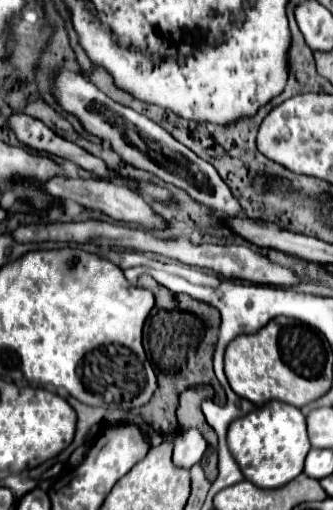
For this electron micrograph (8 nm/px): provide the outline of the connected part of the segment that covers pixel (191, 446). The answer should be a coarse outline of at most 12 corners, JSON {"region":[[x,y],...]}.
{"region":[[197,429],[165,437],[175,445],[173,463],[191,469],[207,449]]}

